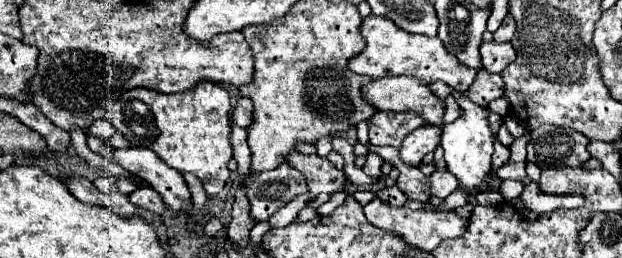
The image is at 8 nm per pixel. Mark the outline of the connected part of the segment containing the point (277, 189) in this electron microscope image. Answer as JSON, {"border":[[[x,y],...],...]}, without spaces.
{"border":[[[288,164],[262,174],[250,174],[244,180],[244,192],[250,202],[252,220],[264,222],[292,198],[306,192],[306,178]]]}

